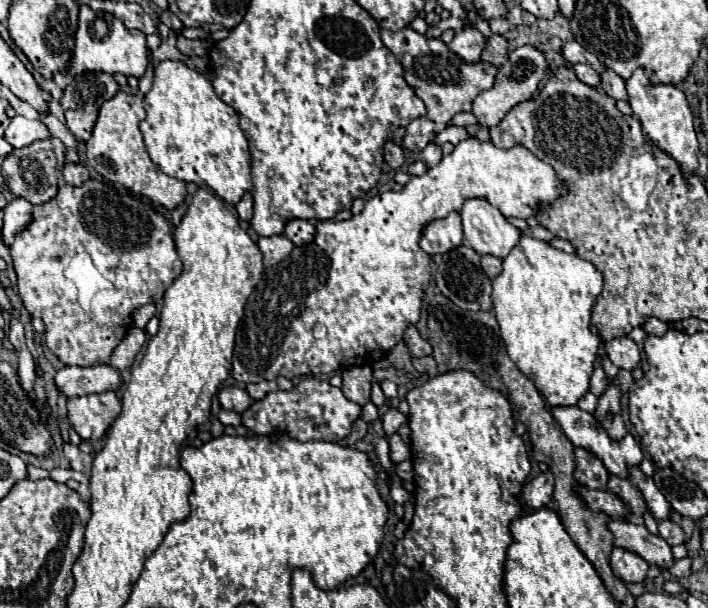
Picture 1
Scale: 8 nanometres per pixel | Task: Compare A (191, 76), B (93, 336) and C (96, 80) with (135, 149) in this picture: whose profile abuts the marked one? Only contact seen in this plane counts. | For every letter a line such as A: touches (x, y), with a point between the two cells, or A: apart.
A: touches (148, 153)
B: touches (130, 192)
C: touches (98, 113)

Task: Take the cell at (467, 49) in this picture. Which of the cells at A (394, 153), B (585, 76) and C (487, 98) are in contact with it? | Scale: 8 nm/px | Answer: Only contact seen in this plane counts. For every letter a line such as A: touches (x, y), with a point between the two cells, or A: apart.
A: apart
B: apart
C: apart

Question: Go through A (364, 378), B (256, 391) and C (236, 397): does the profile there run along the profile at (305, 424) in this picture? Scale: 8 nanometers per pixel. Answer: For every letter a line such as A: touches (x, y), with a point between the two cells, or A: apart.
A: touches (349, 398)
B: touches (261, 398)
C: touches (248, 407)

